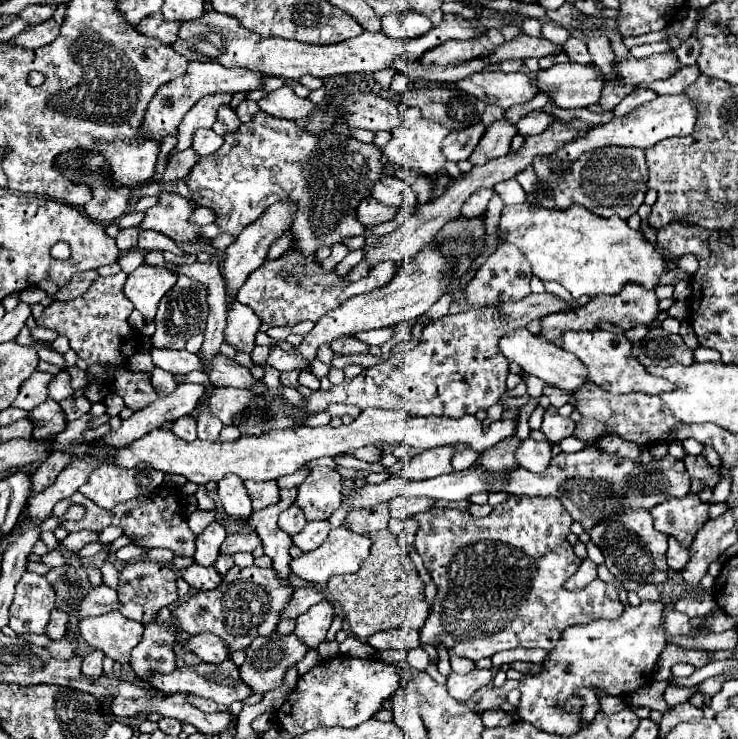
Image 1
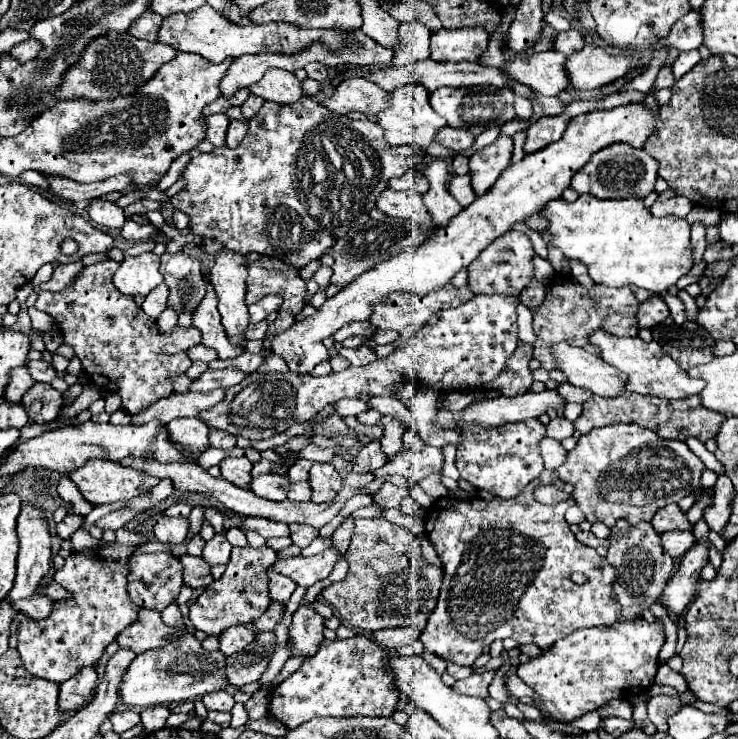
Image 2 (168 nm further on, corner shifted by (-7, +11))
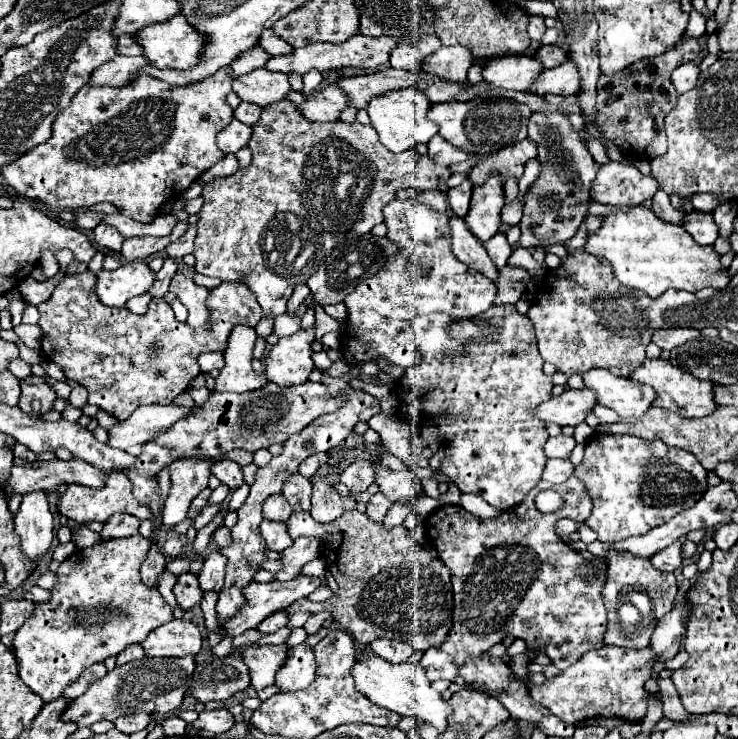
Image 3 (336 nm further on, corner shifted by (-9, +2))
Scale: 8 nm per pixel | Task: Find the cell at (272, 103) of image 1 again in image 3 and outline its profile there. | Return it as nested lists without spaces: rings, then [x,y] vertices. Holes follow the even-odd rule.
[[[254,69],[246,75],[240,75],[232,83],[232,91],[248,103],[256,103],[260,107],[280,101],[290,91],[288,75],[274,73],[268,69]]]

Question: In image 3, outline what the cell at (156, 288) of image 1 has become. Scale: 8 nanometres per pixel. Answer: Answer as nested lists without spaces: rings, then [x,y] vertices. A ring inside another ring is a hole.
[[[124,263],[114,271],[96,273],[96,295],[108,307],[124,307],[128,299],[146,293],[154,283],[154,273],[146,263]]]

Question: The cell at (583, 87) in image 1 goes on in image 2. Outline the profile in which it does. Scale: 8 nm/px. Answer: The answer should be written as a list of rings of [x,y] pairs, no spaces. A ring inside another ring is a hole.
[[[556,50],[532,56],[516,56],[504,68],[520,84],[530,86],[544,96],[558,96],[560,92],[570,88],[566,56]]]

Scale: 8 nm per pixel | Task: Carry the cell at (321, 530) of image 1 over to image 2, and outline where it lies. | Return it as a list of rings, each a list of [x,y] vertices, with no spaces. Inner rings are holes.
[[[290,524],[290,538],[292,538],[292,544],[306,548],[318,538],[318,530],[306,524]]]

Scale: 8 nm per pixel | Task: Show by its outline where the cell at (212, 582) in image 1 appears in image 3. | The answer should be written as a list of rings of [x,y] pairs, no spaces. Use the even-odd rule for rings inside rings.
[[[184,573],[176,579],[174,585],[174,595],[176,595],[176,607],[188,611],[190,607],[198,605],[202,599],[202,589],[198,585],[198,577],[192,573]]]

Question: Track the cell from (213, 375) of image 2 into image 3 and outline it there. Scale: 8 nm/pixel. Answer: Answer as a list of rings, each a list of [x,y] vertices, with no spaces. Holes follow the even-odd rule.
[[[236,327],[230,333],[224,351],[224,369],[216,377],[216,391],[246,393],[262,389],[266,385],[264,373],[256,373],[252,369],[254,341],[256,341],[256,331],[252,327]]]

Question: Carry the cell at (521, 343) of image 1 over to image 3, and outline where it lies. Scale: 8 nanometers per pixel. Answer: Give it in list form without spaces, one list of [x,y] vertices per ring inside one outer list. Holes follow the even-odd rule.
[[[590,369],[582,377],[588,389],[596,389],[600,403],[614,409],[622,419],[642,419],[656,399],[656,391],[650,385],[616,377],[604,369]]]

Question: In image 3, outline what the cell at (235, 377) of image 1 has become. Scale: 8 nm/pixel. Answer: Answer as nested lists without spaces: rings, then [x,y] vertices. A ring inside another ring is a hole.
[[[176,273],[170,283],[170,291],[180,299],[180,303],[188,309],[188,325],[202,327],[208,321],[208,309],[206,309],[206,299],[210,289],[198,287],[190,277]]]

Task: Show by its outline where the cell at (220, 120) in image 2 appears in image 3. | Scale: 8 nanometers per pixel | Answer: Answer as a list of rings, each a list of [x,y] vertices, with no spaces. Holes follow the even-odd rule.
[[[232,119],[232,123],[218,133],[216,143],[218,143],[218,147],[220,147],[222,153],[236,153],[238,149],[242,149],[242,147],[248,145],[250,135],[252,135],[252,127],[240,123],[236,119]]]

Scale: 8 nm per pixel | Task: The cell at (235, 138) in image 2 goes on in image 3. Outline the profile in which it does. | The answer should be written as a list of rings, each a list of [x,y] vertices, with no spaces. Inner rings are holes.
[[[226,155],[224,161],[218,161],[214,167],[210,167],[210,169],[200,177],[200,185],[204,187],[204,185],[212,183],[212,181],[218,179],[218,177],[230,177],[230,175],[236,173],[236,169],[238,169],[236,157],[234,157],[234,155]]]

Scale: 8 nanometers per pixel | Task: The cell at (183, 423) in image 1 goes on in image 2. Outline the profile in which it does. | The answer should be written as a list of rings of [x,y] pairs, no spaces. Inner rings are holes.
[[[200,418],[172,420],[168,424],[168,432],[170,432],[170,438],[184,448],[184,452],[192,454],[192,458],[198,458],[198,454],[210,446],[208,426],[202,424]]]

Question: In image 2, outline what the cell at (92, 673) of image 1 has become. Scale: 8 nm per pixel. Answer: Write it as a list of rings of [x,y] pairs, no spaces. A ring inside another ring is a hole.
[[[94,666],[82,668],[78,676],[66,680],[60,684],[60,708],[62,710],[78,710],[82,704],[86,704],[96,688],[98,672]]]

